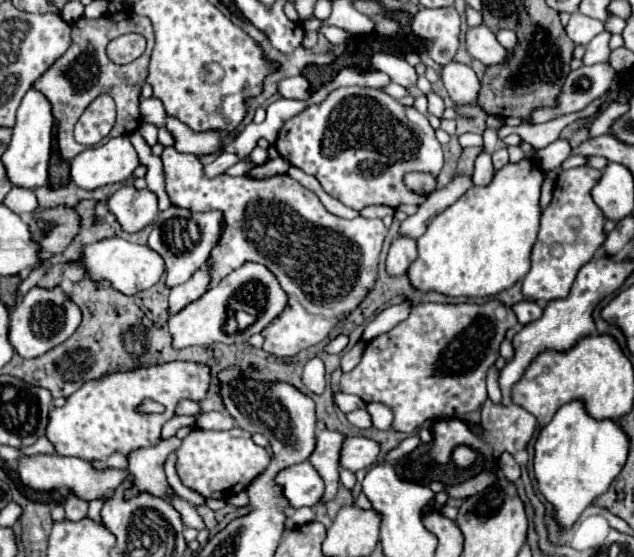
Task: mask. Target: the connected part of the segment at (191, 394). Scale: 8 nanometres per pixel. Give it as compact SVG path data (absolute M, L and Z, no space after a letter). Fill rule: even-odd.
M173 361L165 365L155 365L147 369L135 369L127 373L111 373L101 379L85 383L79 391L67 397L63 407L53 407L49 411L47 439L53 443L59 455L79 455L83 459L103 461L111 453L121 451L127 455L133 449L149 447L159 443L161 427L175 413L175 405L181 399L201 401L209 389L211 373L207 365ZM143 399L153 399L161 403L167 411L155 415L137 413L135 407Z

